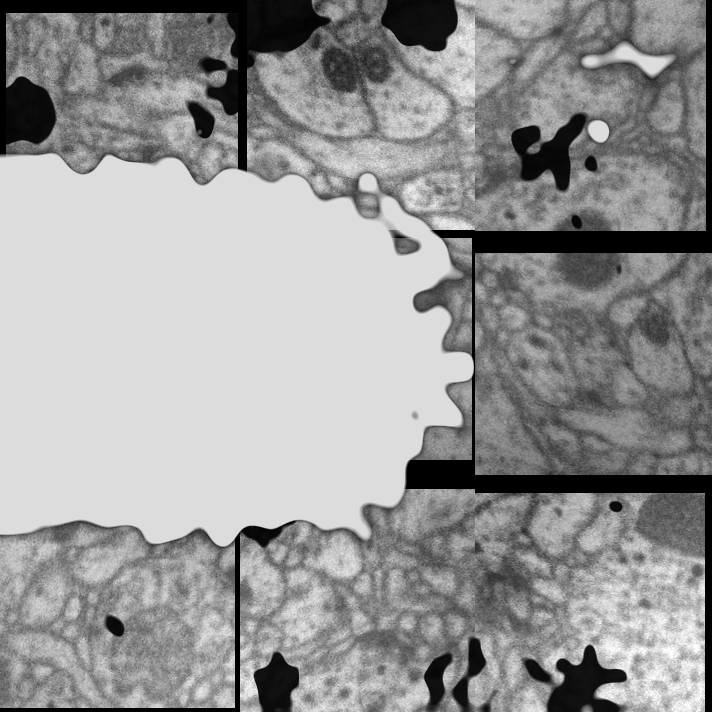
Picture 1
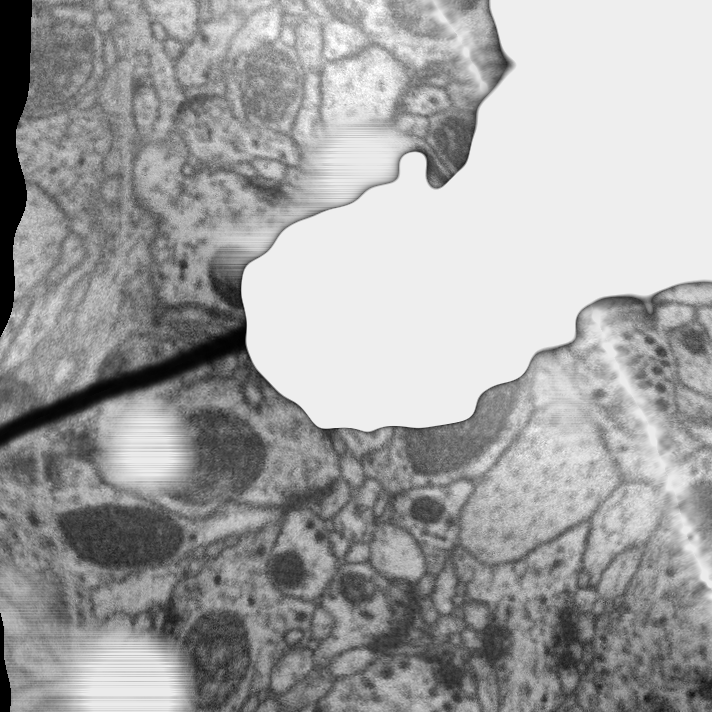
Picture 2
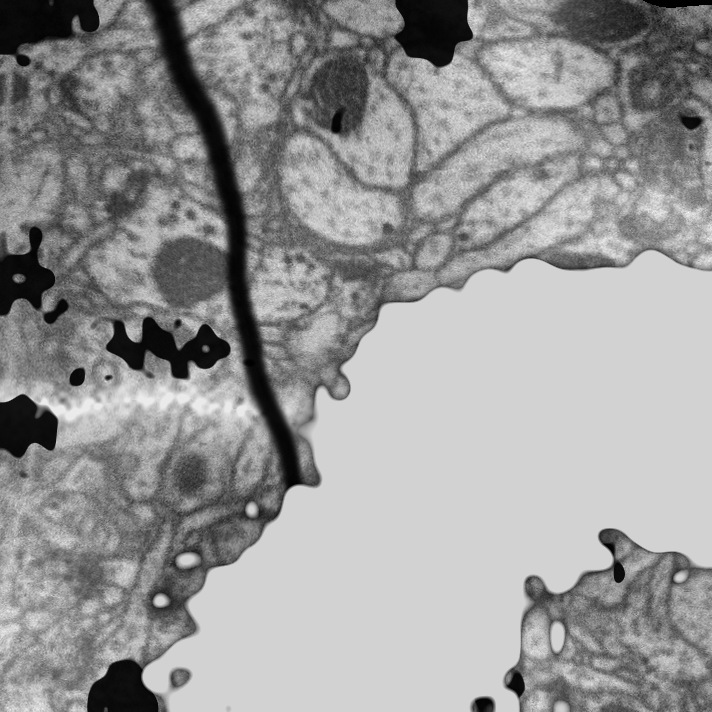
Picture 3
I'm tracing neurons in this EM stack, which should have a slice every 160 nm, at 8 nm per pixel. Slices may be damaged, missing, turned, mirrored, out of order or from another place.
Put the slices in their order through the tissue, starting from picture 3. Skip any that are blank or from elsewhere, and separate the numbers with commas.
3, 2, 1

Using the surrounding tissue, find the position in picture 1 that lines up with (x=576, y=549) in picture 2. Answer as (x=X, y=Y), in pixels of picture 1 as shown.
(x=525, y=522)

